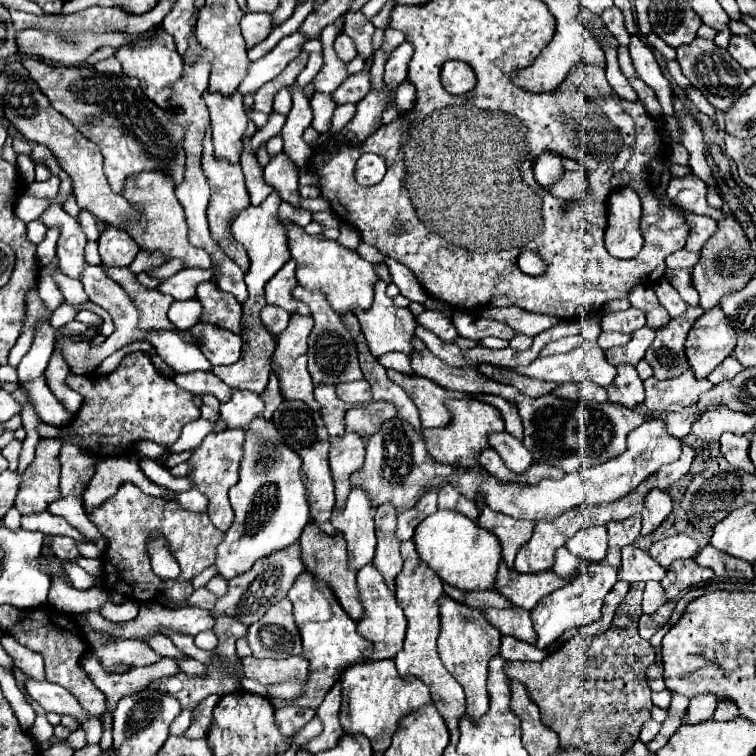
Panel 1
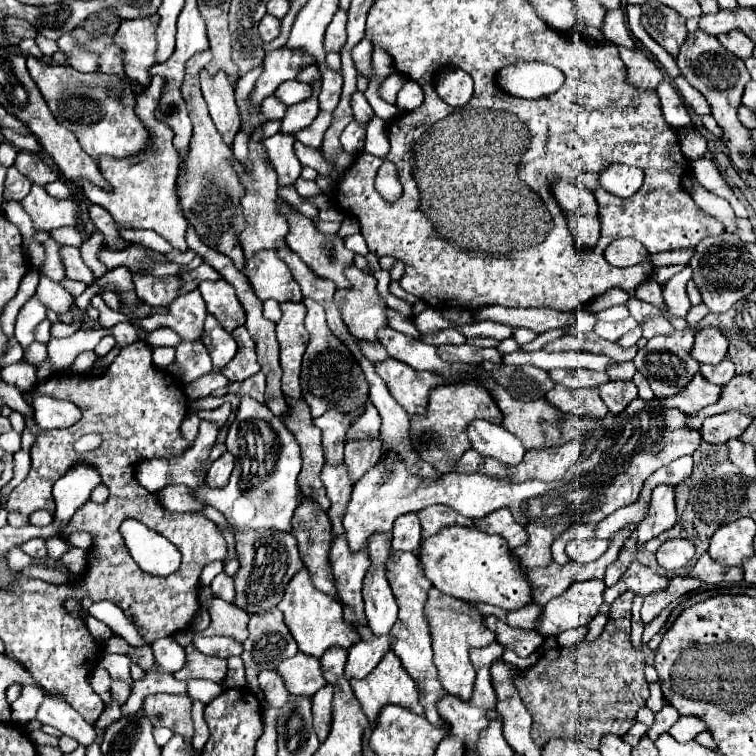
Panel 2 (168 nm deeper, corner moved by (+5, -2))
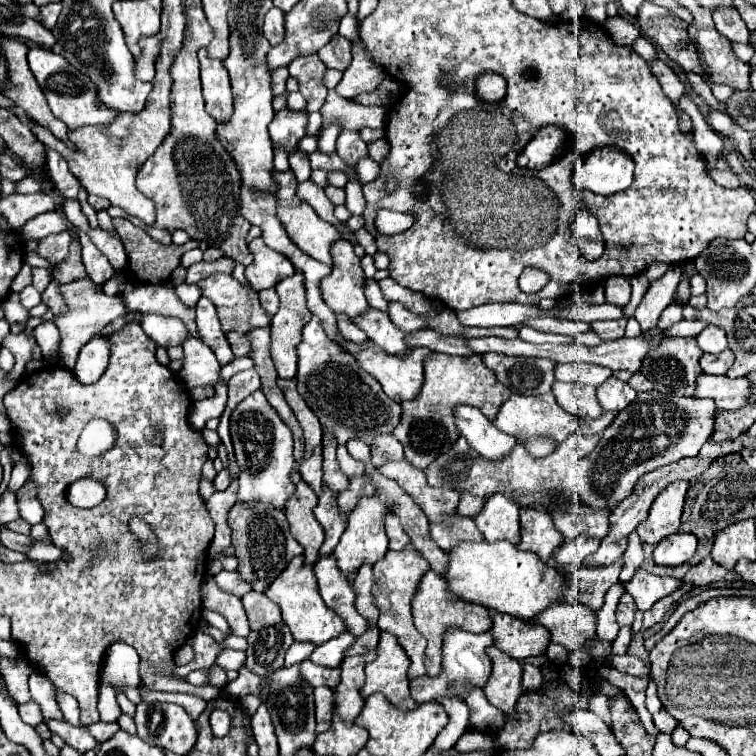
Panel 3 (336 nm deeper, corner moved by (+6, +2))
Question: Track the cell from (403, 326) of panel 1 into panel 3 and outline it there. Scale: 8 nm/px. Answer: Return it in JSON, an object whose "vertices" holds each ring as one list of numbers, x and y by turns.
{"vertices":[[340,240,332,246,334,268,332,274,322,278,320,290,324,302,334,310,334,314,346,314,350,320,366,314,370,304,364,296,366,276,360,266,360,258,354,254,350,242]]}

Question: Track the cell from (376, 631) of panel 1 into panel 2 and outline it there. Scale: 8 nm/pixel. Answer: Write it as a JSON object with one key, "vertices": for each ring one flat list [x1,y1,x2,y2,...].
{"vertices":[[345,608,343,614,345,614,345,620,349,624,353,624,355,630,359,632,359,636,361,636,361,640,355,646,351,646,351,650,349,650,349,658,347,658,347,664,345,664,345,678,347,680,351,680,351,678,365,678,381,662,385,652,391,648,393,638,389,634,375,638,371,628,357,626,353,622,351,610]]}

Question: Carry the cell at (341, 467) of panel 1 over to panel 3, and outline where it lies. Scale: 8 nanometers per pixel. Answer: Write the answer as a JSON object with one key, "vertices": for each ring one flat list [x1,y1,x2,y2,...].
{"vertices":[[324,484,322,496,318,498,318,506,314,508,314,516,316,516,316,520,322,524,322,528,326,532,326,540,322,544,320,554,332,554,336,544,340,542,342,532,346,530,346,516,338,510,336,496,326,484]]}

